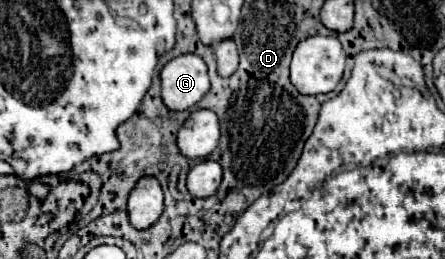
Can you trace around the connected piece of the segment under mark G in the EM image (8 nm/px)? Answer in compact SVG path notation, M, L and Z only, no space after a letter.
M181 54L169 60L161 70L161 98L173 110L189 110L209 90L207 64L195 54Z

